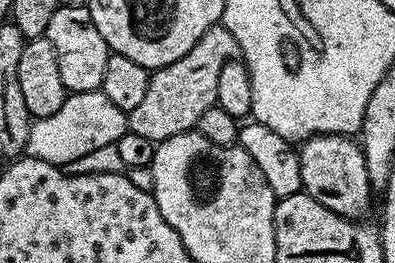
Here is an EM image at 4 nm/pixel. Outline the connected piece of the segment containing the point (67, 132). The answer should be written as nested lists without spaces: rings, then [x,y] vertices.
[[[101,89],[97,91],[76,91],[67,94],[64,105],[60,105],[60,109],[56,113],[52,113],[52,117],[37,120],[36,137],[27,141],[25,154],[32,159],[68,165],[72,161],[92,153],[92,149],[100,149],[109,143],[117,144],[118,138],[126,134],[127,130],[127,112],[116,109],[116,105],[112,105],[112,101],[108,101],[108,97]]]

